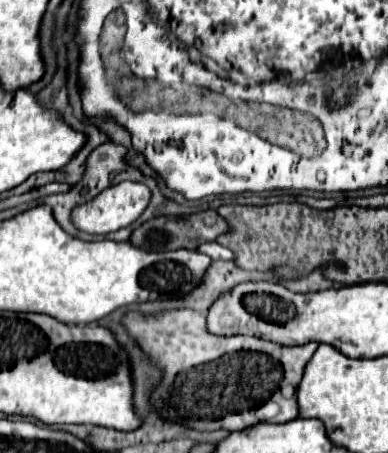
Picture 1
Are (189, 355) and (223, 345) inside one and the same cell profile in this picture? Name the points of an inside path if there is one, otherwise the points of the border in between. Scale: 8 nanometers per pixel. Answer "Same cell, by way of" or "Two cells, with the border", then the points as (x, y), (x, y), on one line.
Same cell, by way of (190, 356)

